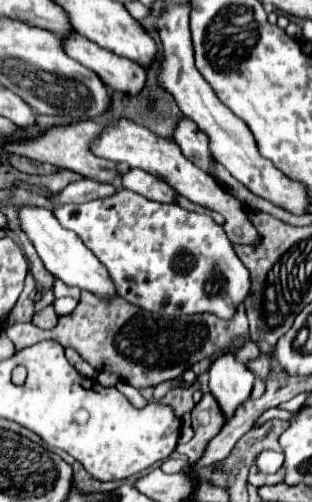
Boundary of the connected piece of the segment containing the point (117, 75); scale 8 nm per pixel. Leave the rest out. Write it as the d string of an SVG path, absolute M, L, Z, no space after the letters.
M78 33L64 39L64 49L72 59L92 69L112 91L134 95L146 85L146 71L138 63L98 47Z

